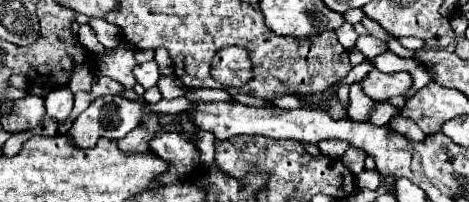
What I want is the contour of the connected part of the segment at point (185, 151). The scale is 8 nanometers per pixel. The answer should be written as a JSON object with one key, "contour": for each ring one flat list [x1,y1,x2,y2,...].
{"contour":[[183,112,175,114,175,120,183,126,183,134,161,134,149,142,151,154,159,154,161,160,171,164,171,172,165,172,159,178,163,184,182,182,199,164,199,150,193,144,193,134,197,132,197,128,191,126,189,116]]}

